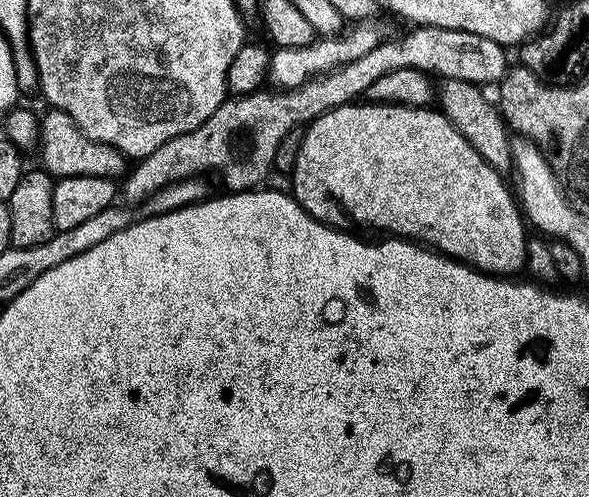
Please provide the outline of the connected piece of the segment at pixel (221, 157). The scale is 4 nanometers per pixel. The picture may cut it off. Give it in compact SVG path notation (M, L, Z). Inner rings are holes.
M428 25L411 27L408 30L403 38L395 37L392 41L380 40L379 45L373 47L373 51L365 51L365 55L344 60L330 73L313 77L310 81L306 81L304 85L283 87L275 91L279 93L260 91L244 97L228 96L217 107L217 111L213 111L213 115L209 115L209 119L205 119L205 123L201 123L201 127L197 127L185 135L177 135L173 139L161 143L161 147L157 147L157 151L153 151L149 156L138 158L134 162L135 170L132 173L130 170L122 178L122 200L124 197L128 201L128 203L126 202L128 206L142 206L152 193L161 191L161 187L169 187L178 181L199 179L207 175L203 173L211 172L223 173L223 181L228 185L228 190L254 190L256 187L262 186L266 182L263 180L270 173L273 173L277 147L281 143L281 139L285 139L285 135L289 135L289 131L306 126L331 109L358 102L367 93L369 87L373 83L377 83L377 79L381 79L381 75L389 75L389 71L420 69L421 72L428 75L440 73L441 78L448 81L467 81L471 85L480 87L489 82L502 81L504 73L509 68L507 57L503 54L506 53L504 46L493 43L493 39L485 39L481 35L473 35L469 31L434 29Z

